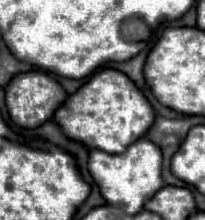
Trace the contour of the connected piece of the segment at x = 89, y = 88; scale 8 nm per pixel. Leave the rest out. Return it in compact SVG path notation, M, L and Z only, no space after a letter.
M103 68L65 100L65 104L55 112L55 122L67 138L81 142L87 148L121 154L129 144L133 144L133 140L139 140L147 134L151 124L155 122L155 112L149 100L123 72Z

